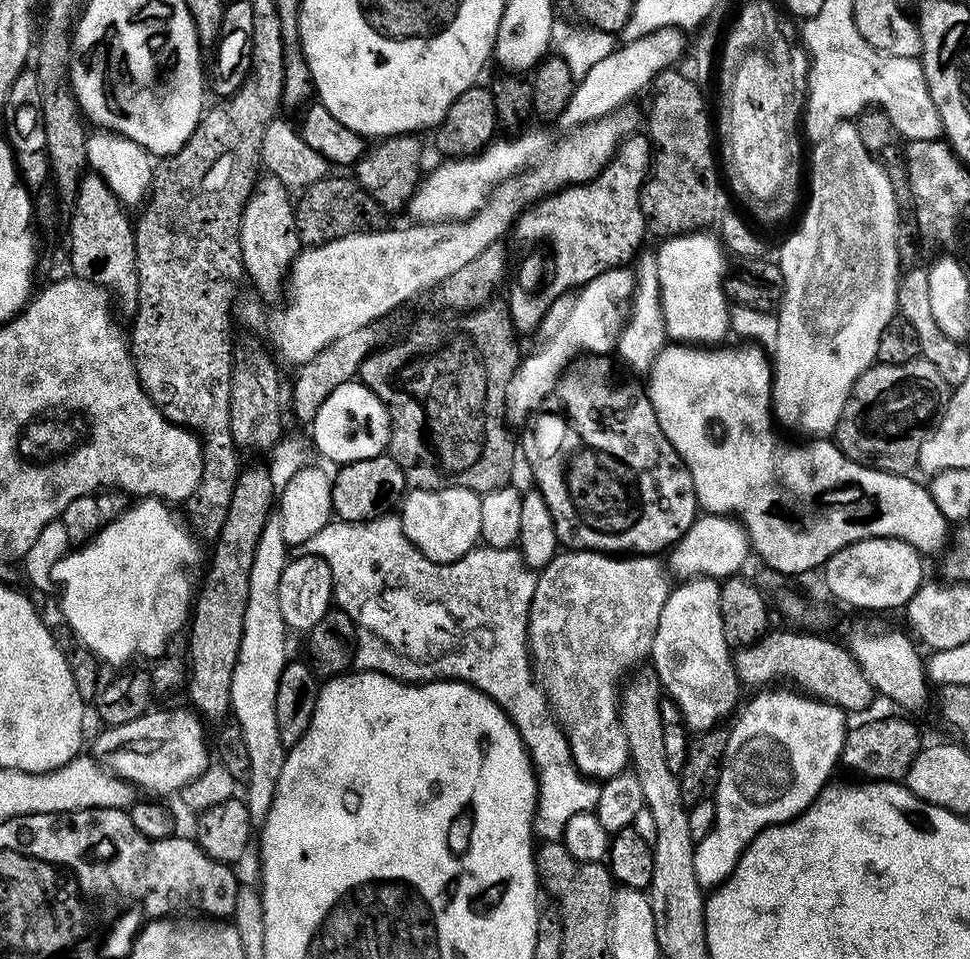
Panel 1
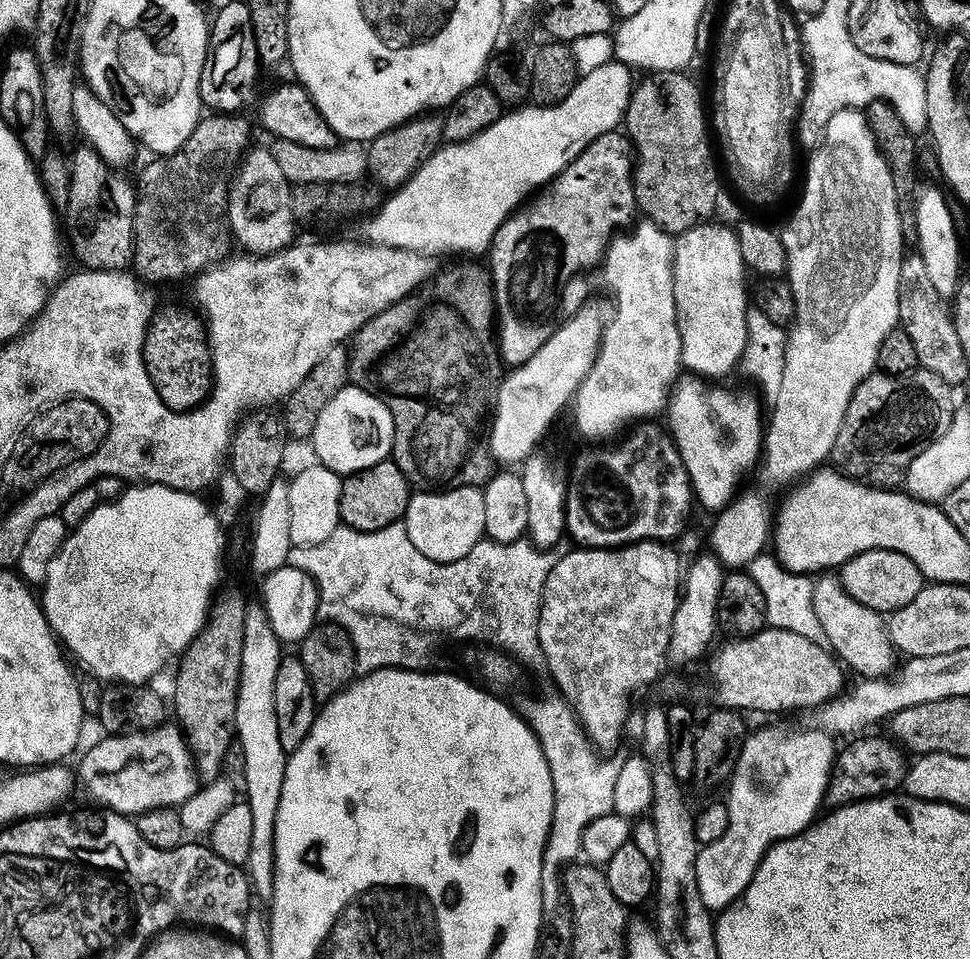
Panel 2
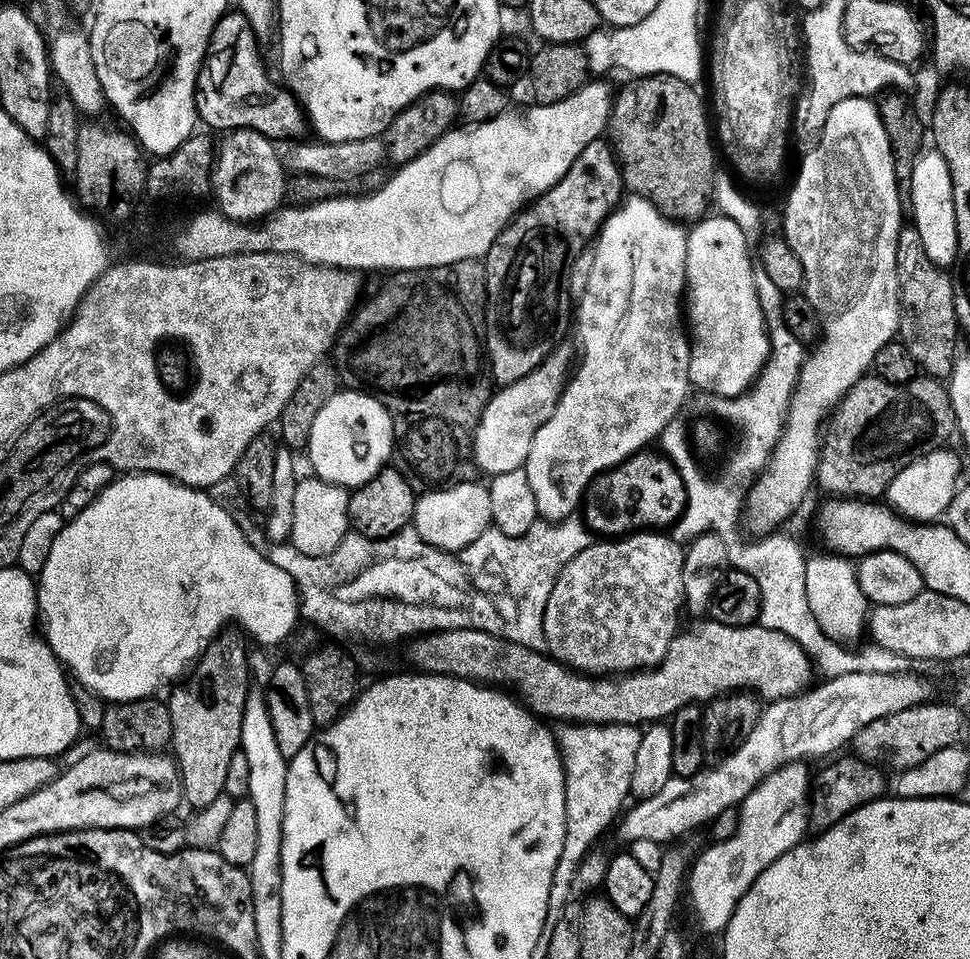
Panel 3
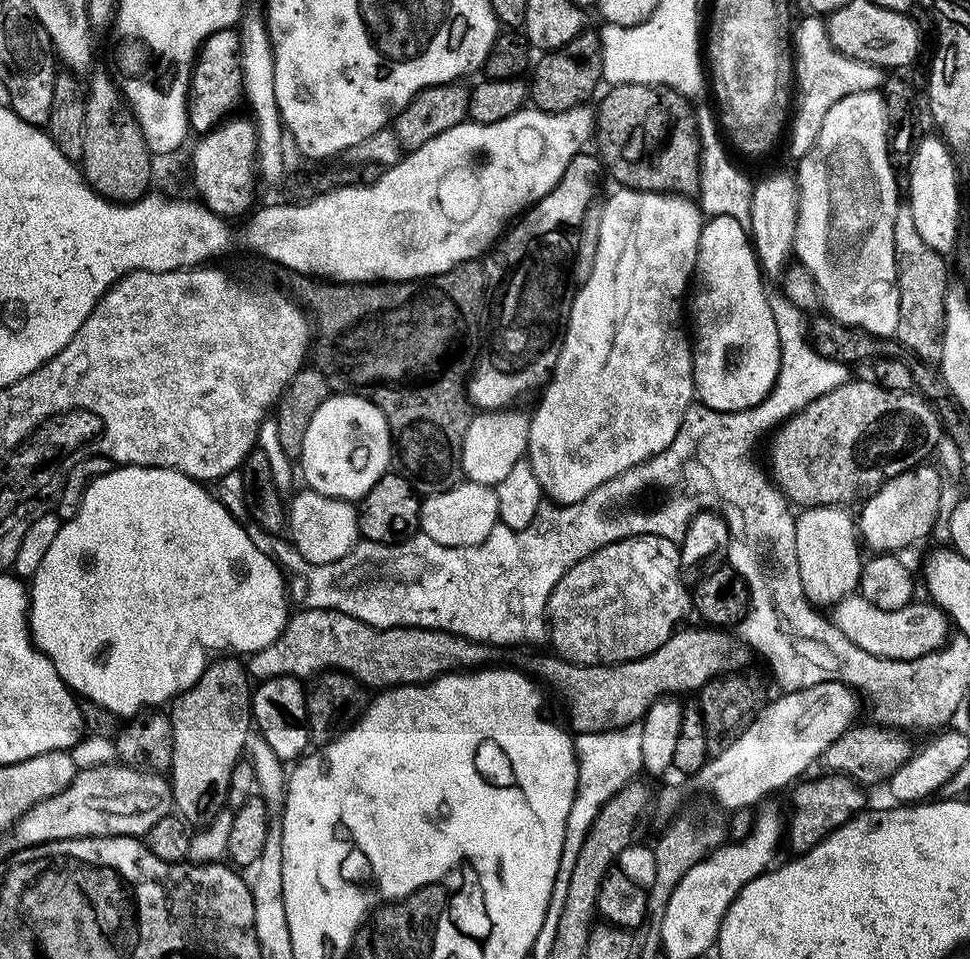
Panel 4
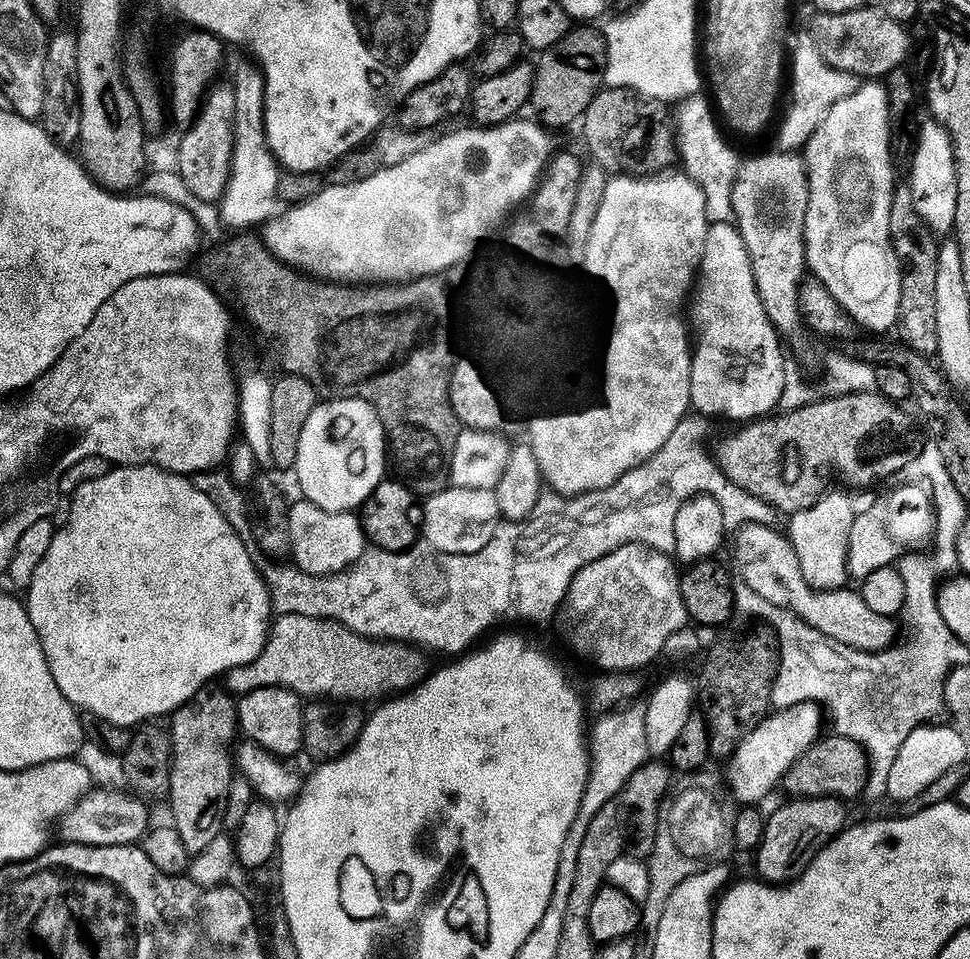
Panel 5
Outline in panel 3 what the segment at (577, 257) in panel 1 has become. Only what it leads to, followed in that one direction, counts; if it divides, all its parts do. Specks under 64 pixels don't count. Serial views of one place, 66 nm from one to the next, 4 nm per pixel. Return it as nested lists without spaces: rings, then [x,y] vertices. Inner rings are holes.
[[[604,138],[590,142],[590,146],[586,146],[586,150],[582,150],[582,154],[578,154],[578,158],[574,158],[570,170],[566,170],[566,174],[562,174],[562,178],[557,184],[550,186],[550,190],[540,193],[531,204],[513,216],[511,222],[498,234],[498,238],[490,246],[488,253],[483,256],[486,307],[484,309],[484,323],[482,325],[482,348],[486,353],[487,371],[497,385],[513,384],[518,382],[518,378],[526,378],[526,374],[530,374],[539,364],[544,363],[544,359],[547,356],[551,356],[561,341],[563,341],[560,339],[564,336],[564,327],[567,324],[569,327],[570,320],[569,317],[567,320],[566,317],[560,316],[559,304],[560,292],[562,296],[562,289],[566,284],[566,273],[569,271],[570,253],[577,254],[584,248],[589,247],[590,242],[595,241],[600,228],[604,224],[604,219],[616,209],[617,204],[621,203],[622,195],[620,196],[620,192],[623,193],[624,191],[624,179],[620,177],[620,165],[616,163],[616,153],[612,151],[612,145]]]

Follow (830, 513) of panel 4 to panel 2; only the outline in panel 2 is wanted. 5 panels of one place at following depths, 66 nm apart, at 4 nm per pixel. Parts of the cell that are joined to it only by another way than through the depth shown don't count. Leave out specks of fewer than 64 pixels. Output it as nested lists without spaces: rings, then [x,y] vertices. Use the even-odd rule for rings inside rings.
[[[824,574],[813,583],[813,608],[827,647],[860,678],[884,678],[897,667],[898,653],[888,636],[886,620],[870,606],[862,606],[842,586],[839,575]]]

